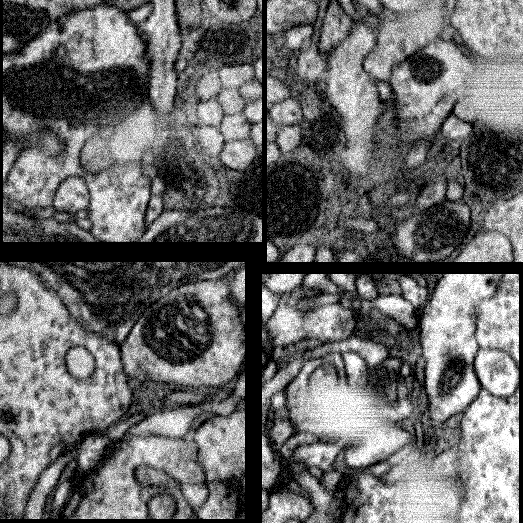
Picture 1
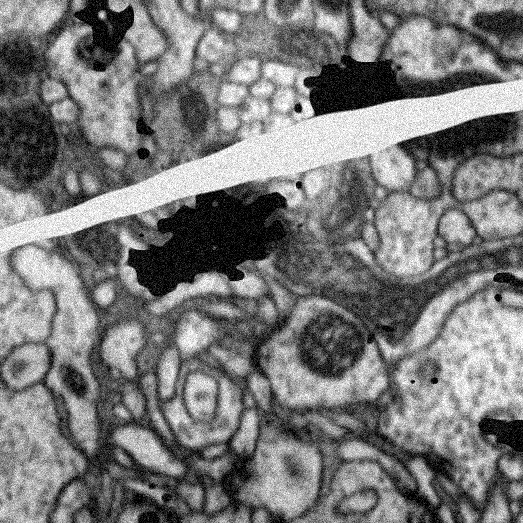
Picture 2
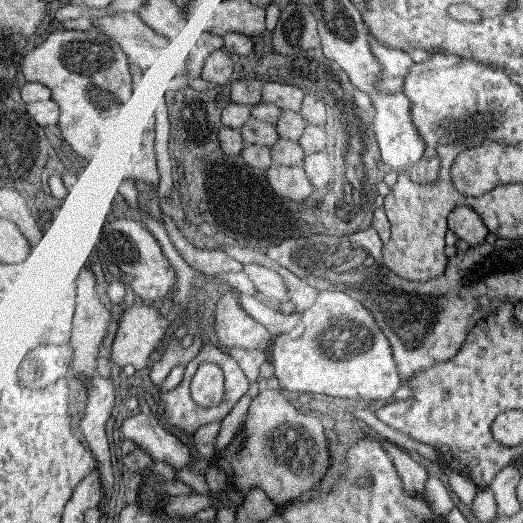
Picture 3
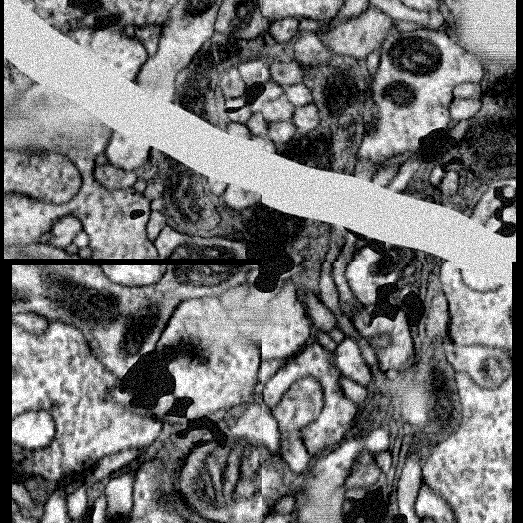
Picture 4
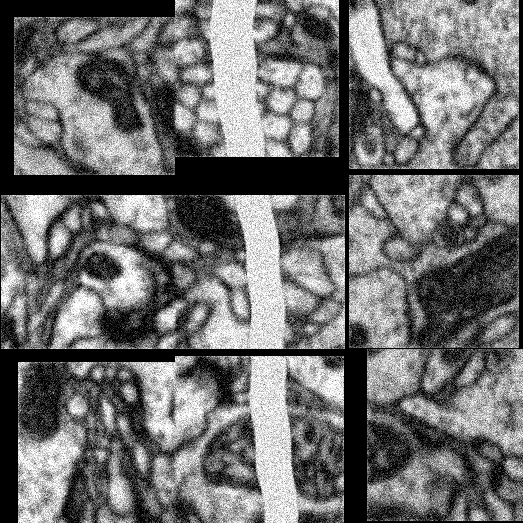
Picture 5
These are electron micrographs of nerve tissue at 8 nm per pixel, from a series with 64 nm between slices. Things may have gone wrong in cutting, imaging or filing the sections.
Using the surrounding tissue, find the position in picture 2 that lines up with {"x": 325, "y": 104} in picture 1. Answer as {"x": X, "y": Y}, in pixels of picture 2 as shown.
{"x": 198, "y": 87}

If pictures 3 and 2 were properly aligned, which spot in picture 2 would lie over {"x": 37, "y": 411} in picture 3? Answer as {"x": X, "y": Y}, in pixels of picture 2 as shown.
{"x": 21, "y": 407}

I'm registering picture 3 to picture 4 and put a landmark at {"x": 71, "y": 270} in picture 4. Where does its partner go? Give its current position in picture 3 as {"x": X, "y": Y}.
{"x": 472, "y": 262}

